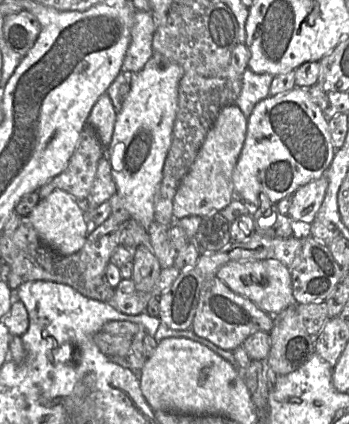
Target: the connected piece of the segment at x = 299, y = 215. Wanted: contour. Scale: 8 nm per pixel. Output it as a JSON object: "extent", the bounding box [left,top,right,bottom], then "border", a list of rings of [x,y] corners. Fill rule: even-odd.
{"extent":[287,176,328,226],"border":[[[325,176],[300,187],[291,196],[287,215],[296,224],[308,226],[317,219],[317,213],[326,195],[328,181]]]}

